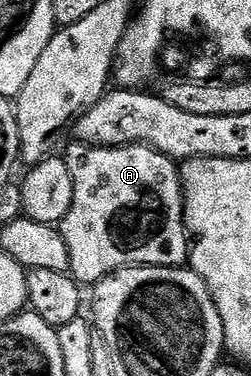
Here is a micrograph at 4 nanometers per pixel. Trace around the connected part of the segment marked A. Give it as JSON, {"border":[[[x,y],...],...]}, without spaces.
{"border":[[[74,144],[68,158],[73,165],[72,208],[60,223],[64,244],[68,244],[69,275],[90,288],[109,274],[128,266],[187,265],[191,239],[182,211],[182,172],[179,163],[147,146],[88,146]]]}

